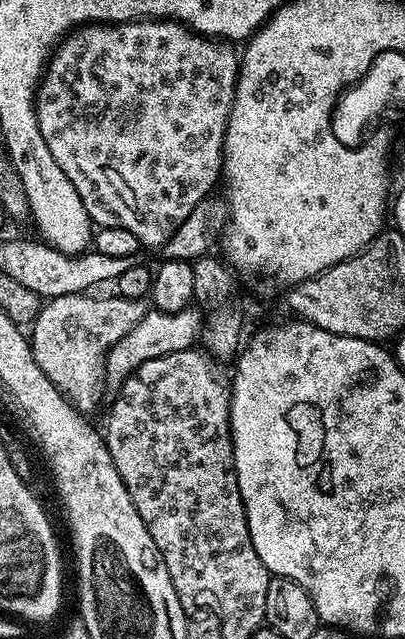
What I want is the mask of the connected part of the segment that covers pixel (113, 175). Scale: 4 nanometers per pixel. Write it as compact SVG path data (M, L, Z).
M135 20L132 22L95 22L70 31L57 46L46 64L38 92L34 100L36 120L40 124L40 136L48 144L56 164L64 168L64 176L72 180L72 188L80 192L84 208L95 227L119 226L128 228L143 247L161 248L177 232L189 213L207 197L214 185L219 185L222 173L222 145L226 135L226 121L234 103L234 89L238 83L240 54L231 43L197 34L189 26L173 20Z

